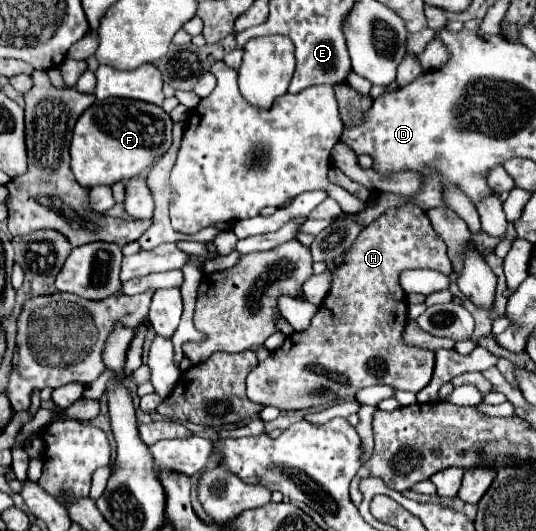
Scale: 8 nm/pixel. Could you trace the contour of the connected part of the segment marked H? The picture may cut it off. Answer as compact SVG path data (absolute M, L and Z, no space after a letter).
M399 206L395 210L387 210L387 214L381 214L375 222L363 228L363 232L349 248L347 258L341 264L331 262L329 268L333 270L331 290L323 300L319 312L315 314L311 326L303 332L293 332L291 336L287 336L285 344L273 350L269 358L265 362L259 362L259 366L247 376L247 396L253 402L263 406L277 406L281 410L299 410L299 408L311 408L319 404L329 404L339 398L345 400L355 396L355 400L359 400L361 404L377 406L383 398L393 396L391 386L399 390L419 392L429 384L433 374L435 354L431 350L409 348L401 342L401 330L407 320L407 296L399 288L399 270L433 268L433 270L447 270L447 274L453 272L451 260L447 256L447 246L433 230L427 214L417 206Z

